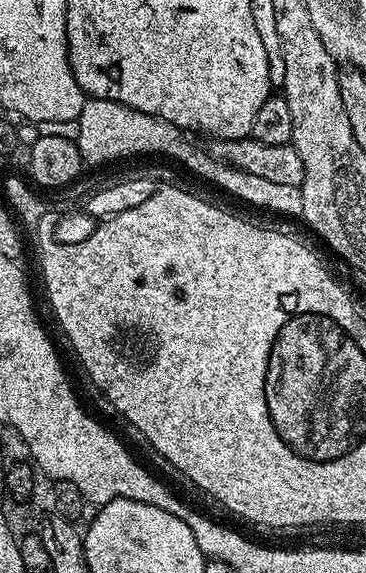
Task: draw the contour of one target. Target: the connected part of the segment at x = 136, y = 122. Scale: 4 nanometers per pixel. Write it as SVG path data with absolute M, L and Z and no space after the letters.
M89 98L83 104L83 108L77 111L76 120L79 122L79 136L76 140L77 147L79 148L82 159L84 159L88 165L90 162L90 164L93 166L101 166L104 164L104 162L117 162L120 160L120 158L137 158L140 156L140 154L166 154L167 157L174 158L174 160L177 162L182 162L182 164L185 165L191 173L198 174L199 177L206 178L206 180L209 182L214 182L214 184L217 185L219 189L226 190L226 192L229 193L231 197L238 198L239 201L246 202L246 204L249 206L258 206L259 209L270 210L270 212L273 214L294 214L294 216L300 215L301 209L303 208L303 196L301 195L301 188L299 186L292 186L291 184L275 184L272 180L263 180L260 178L260 176L251 176L247 172L236 170L234 166L227 166L224 162L214 158L212 153L205 152L205 154L201 154L200 148L197 147L195 143L188 142L188 140L184 138L186 135L183 133L182 127L171 124L162 118L151 116L147 112L139 112L135 108L127 108L123 104L112 102L111 100L103 100L102 98Z

